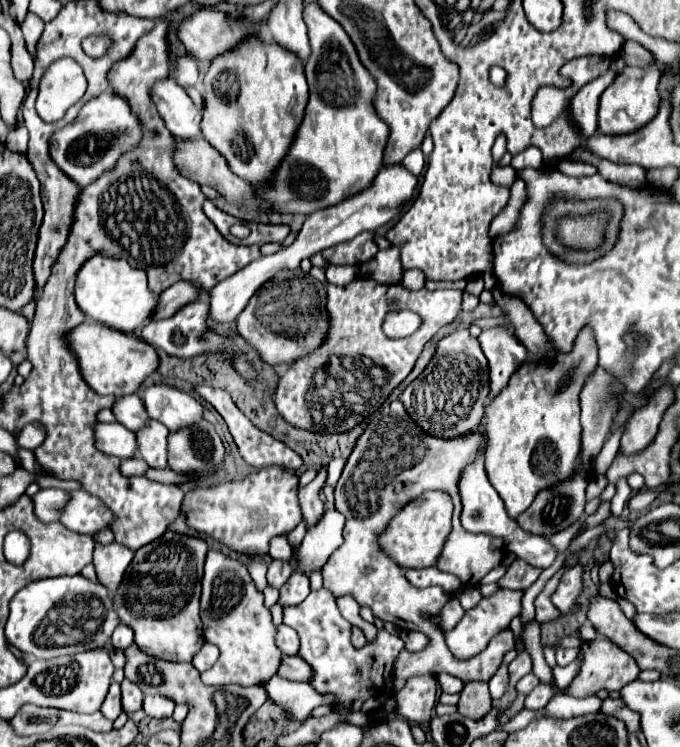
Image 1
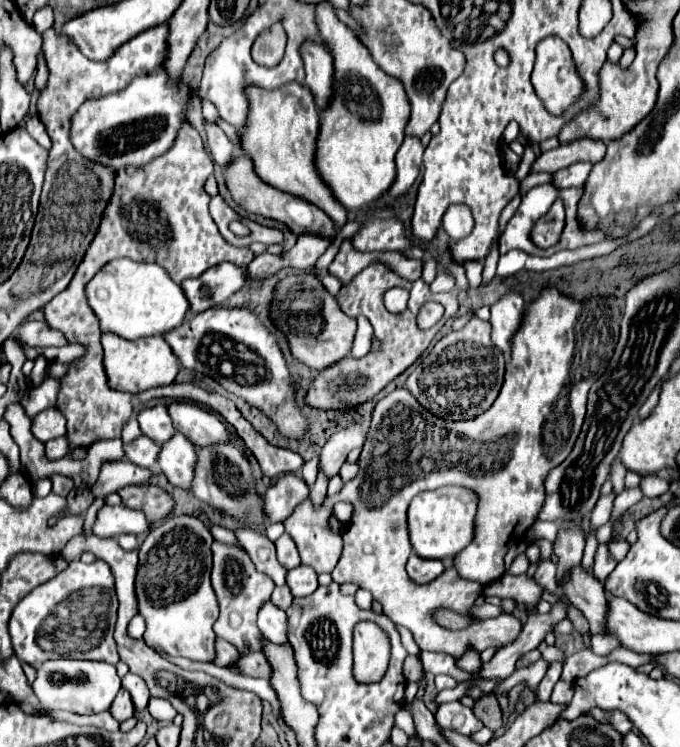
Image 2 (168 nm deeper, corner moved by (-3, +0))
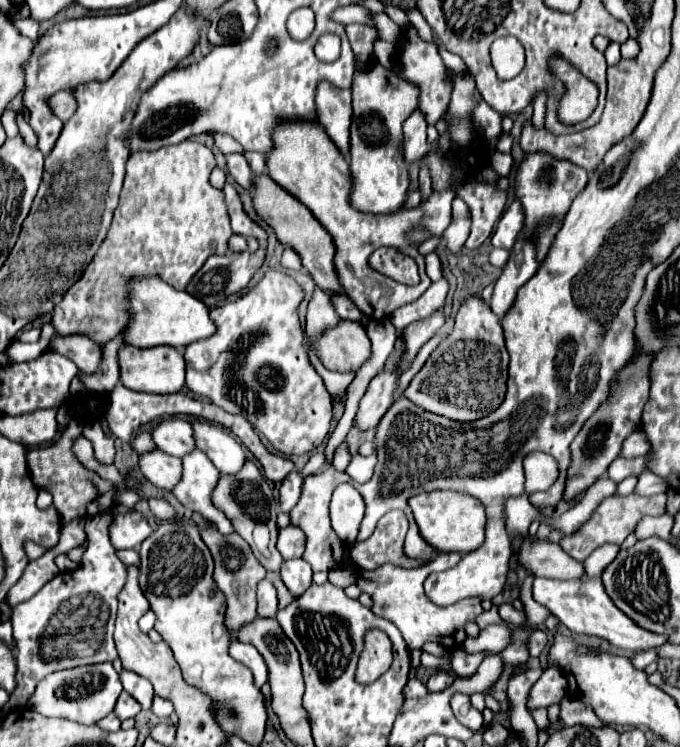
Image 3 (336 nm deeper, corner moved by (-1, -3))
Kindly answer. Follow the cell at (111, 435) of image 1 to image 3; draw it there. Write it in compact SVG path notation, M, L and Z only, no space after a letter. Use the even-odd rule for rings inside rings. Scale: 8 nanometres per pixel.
M154 450L140 456L140 470L144 478L148 478L154 486L172 492L172 486L180 482L182 460L170 454L164 454L162 450Z

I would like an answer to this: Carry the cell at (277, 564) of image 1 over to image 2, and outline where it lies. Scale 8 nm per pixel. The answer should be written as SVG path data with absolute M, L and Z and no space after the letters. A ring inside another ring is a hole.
M284 533L284 535L276 541L276 557L278 557L278 561L282 563L284 569L294 569L294 567L300 565L300 557L298 557L296 545L294 545L294 541L290 539L288 533Z

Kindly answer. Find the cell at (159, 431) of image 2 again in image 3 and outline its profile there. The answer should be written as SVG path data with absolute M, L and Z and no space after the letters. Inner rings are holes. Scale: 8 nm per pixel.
M170 418L160 422L152 430L152 438L162 452L176 458L184 458L188 450L196 448L196 442L192 438L192 424L182 418Z

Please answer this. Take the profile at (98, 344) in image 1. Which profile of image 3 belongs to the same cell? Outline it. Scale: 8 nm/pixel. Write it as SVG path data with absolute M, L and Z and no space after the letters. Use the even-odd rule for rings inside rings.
M124 346L118 352L120 360L120 382L136 392L152 392L152 394L174 394L184 386L184 350L176 350L172 346L154 346L136 350L136 346Z

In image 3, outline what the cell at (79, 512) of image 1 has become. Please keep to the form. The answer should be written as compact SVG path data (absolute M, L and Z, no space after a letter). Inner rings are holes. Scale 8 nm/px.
M140 512L114 516L114 522L110 526L110 540L116 550L138 548L150 534L152 528Z

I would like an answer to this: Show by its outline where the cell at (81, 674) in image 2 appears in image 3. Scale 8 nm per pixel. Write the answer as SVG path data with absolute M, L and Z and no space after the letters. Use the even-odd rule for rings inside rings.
M90 664L48 674L36 688L28 706L50 718L66 718L84 726L94 726L98 720L114 710L114 704L122 692L120 676L112 664Z

